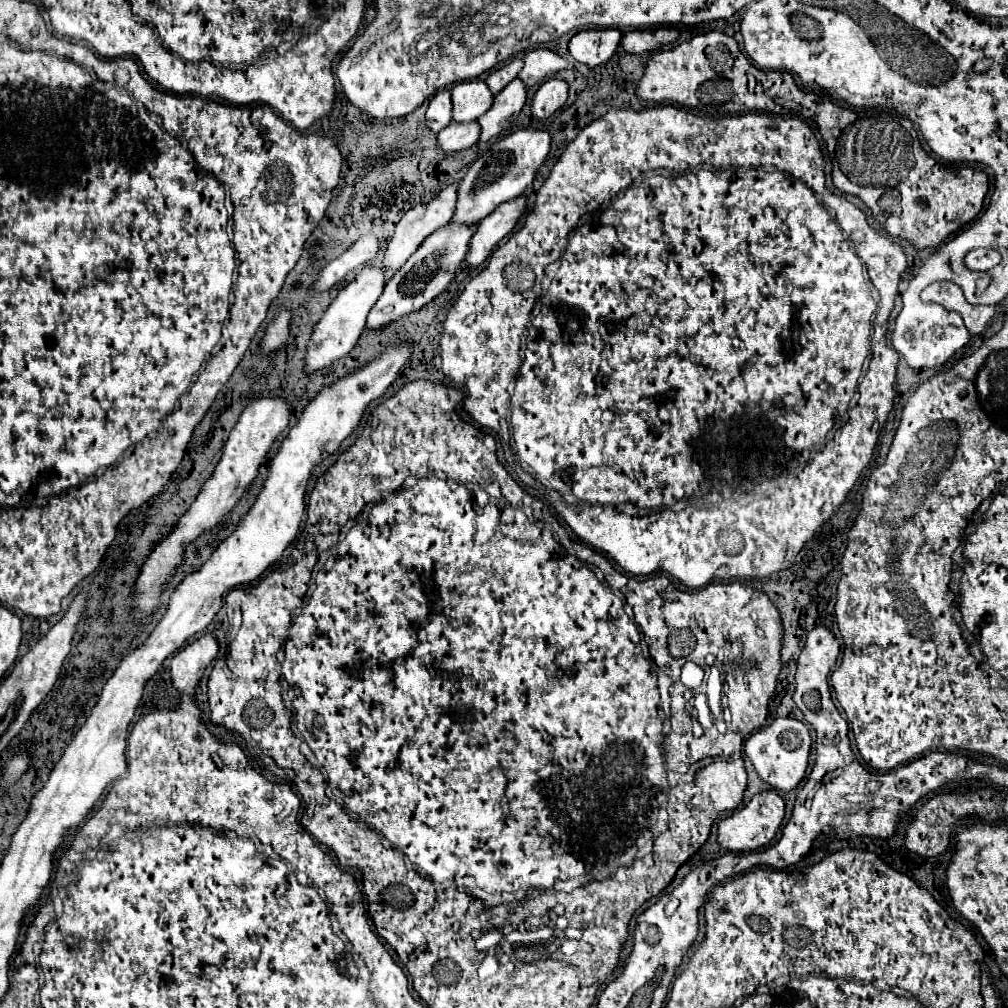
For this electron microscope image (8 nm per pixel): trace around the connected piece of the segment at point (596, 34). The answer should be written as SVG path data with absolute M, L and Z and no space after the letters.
M587 29L579 31L569 41L569 53L587 67L597 67L609 61L621 43L623 33L619 29Z

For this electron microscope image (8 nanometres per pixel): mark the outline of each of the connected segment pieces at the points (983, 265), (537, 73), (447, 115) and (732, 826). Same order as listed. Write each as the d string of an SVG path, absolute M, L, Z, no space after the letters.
M973 249L965 255L965 267L969 271L989 271L1001 261L1001 255L993 249Z
M543 47L527 51L523 61L525 61L525 65L523 65L523 71L519 73L519 79L527 87L543 83L545 79L549 79L557 71L567 69L567 61L563 57L559 57L551 49L543 49Z
M447 89L439 91L427 107L427 127L433 133L439 133L453 121L453 103L451 103L451 93Z
M777 791L757 793L757 795L753 795L753 799L747 805L737 809L731 817L719 821L717 843L729 851L755 851L755 849L767 845L775 837L779 825L783 823L783 817L785 817L785 803L777 795Z

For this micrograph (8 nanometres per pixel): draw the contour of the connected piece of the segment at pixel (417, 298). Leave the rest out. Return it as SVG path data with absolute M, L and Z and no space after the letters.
M447 223L439 231L431 233L421 243L421 247L411 255L411 259L407 259L405 265L395 275L391 275L391 279L387 281L383 289L383 295L371 309L371 315L367 317L367 327L385 327L387 323L401 319L403 315L419 311L423 305L427 305L439 293L443 293L447 285L455 279L457 271L461 269L465 253L469 251L469 245L471 245L471 237L475 235L475 229L477 229L477 223L471 223L471 225Z

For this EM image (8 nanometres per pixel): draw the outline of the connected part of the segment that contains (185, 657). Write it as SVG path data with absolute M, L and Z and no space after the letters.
M203 633L171 659L171 681L181 693L191 693L205 667L217 657L219 645L213 633Z

